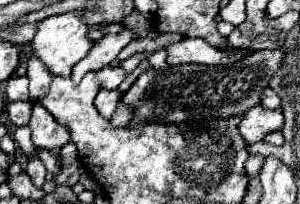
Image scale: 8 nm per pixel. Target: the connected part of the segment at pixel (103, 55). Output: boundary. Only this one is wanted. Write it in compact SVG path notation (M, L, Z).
M123 28L119 34L105 34L103 40L95 42L95 46L91 48L91 52L89 52L83 60L79 60L79 64L75 64L73 74L71 74L73 82L79 84L79 80L81 80L89 70L101 70L101 68L105 68L107 64L111 64L111 62L117 58L117 54L119 54L129 42L133 42L135 38L137 38L135 32L129 30L129 28Z

